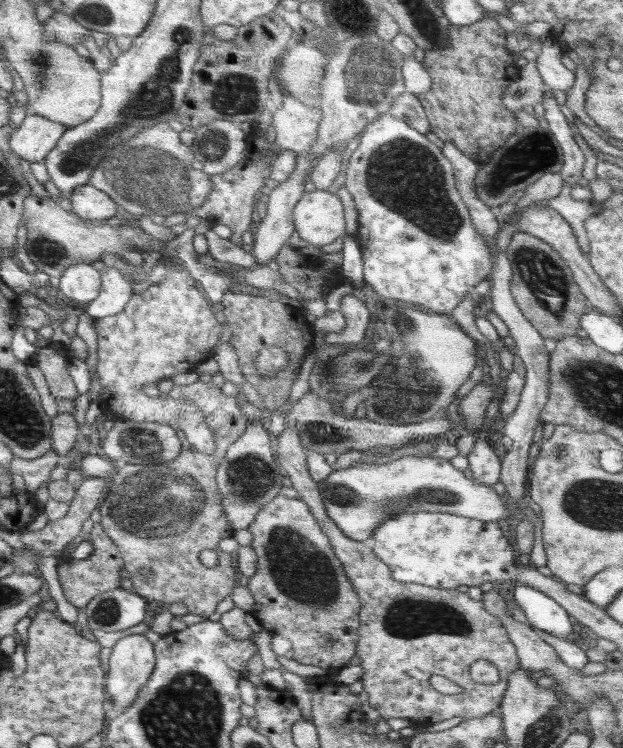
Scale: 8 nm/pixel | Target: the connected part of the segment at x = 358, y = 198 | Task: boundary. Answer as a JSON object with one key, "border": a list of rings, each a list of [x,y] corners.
{"border":[[[388,113],[383,114],[363,131],[360,146],[350,156],[345,172],[343,188],[352,195],[358,212],[356,241],[362,251],[363,282],[370,284],[382,301],[401,301],[446,315],[470,290],[489,278],[491,252],[487,242],[472,223],[459,195],[451,162],[425,134]]]}

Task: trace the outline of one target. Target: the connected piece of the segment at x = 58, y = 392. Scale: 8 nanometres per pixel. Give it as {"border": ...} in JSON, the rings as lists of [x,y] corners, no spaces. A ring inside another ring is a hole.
{"border":[[[52,342],[43,344],[34,357],[32,363],[44,374],[50,394],[54,398],[62,400],[77,398],[75,382],[67,369],[68,364],[72,362],[71,357],[68,347]]]}

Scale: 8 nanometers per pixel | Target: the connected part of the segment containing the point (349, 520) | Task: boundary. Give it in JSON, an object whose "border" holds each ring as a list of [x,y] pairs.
{"border":[[[406,455],[390,463],[360,463],[356,467],[334,470],[317,485],[327,515],[348,538],[357,542],[365,542],[382,521],[400,513],[448,513],[484,523],[510,520],[513,515],[506,507],[507,498],[498,495],[492,485],[468,479],[450,461],[430,456]]]}

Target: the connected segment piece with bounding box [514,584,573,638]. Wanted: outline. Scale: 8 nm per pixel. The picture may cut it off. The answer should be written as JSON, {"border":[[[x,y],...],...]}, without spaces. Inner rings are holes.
{"border":[[[518,584],[514,589],[514,598],[533,629],[538,628],[563,638],[573,633],[568,612],[553,598],[534,588]]]}

